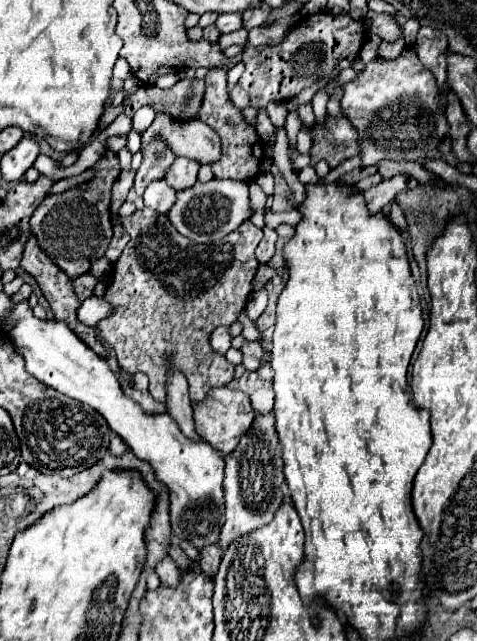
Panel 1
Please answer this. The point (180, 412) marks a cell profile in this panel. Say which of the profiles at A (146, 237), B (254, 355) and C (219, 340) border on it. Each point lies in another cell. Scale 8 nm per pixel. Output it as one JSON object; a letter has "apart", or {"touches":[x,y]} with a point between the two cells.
{"A":{"touches":[186,381]},"B":"apart","C":"apart"}

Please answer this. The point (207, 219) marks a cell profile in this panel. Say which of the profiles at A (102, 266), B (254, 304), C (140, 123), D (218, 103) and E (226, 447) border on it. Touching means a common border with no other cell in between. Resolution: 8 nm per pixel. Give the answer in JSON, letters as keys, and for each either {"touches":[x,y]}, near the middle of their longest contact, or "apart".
{"A":"apart","B":"apart","C":"apart","D":{"touches":[231,179]},"E":"apart"}

